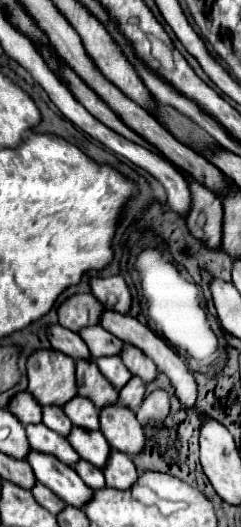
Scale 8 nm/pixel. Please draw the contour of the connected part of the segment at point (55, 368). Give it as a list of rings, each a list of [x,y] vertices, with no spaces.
[[[54,349],[36,351],[28,363],[28,393],[42,405],[64,407],[76,395],[76,361]]]

